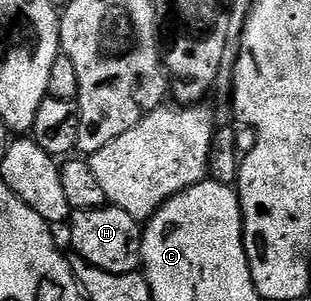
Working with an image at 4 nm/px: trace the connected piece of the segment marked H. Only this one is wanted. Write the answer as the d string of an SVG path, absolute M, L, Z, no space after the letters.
M111 206L95 208L94 210L73 211L67 221L68 236L72 239L72 252L94 266L98 270L106 270L106 274L125 276L137 271L142 261L142 235L141 221L130 218L126 210L118 210Z

